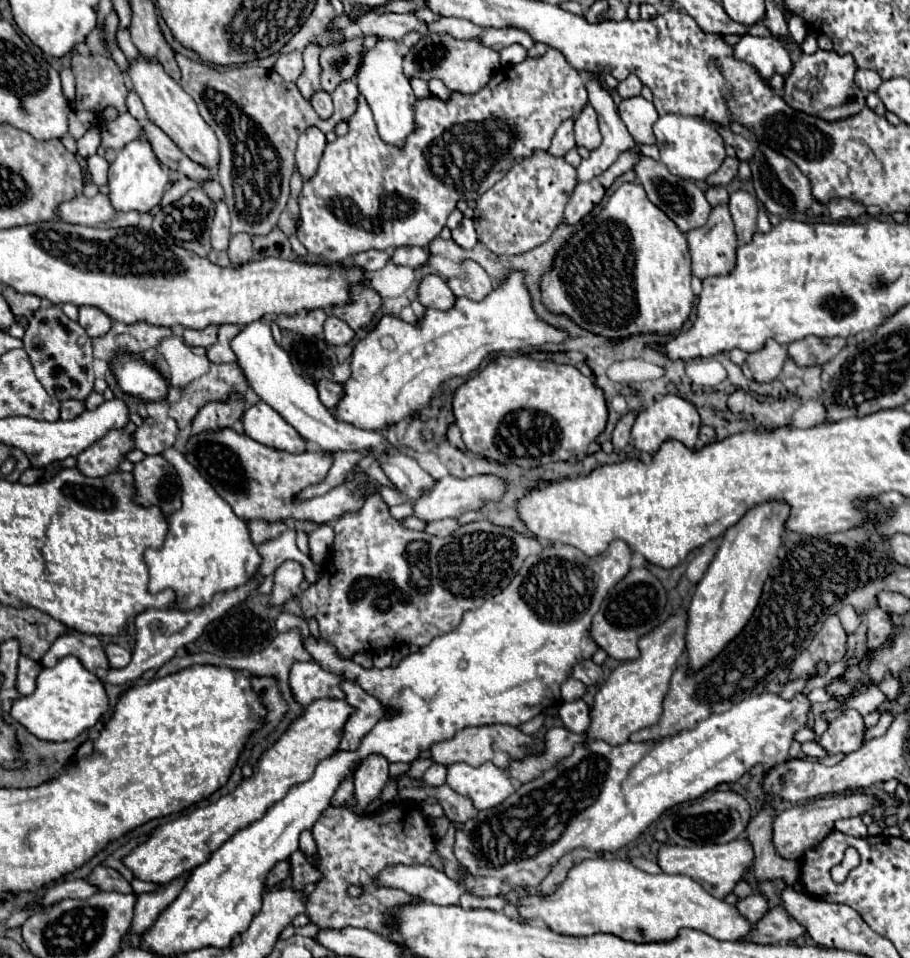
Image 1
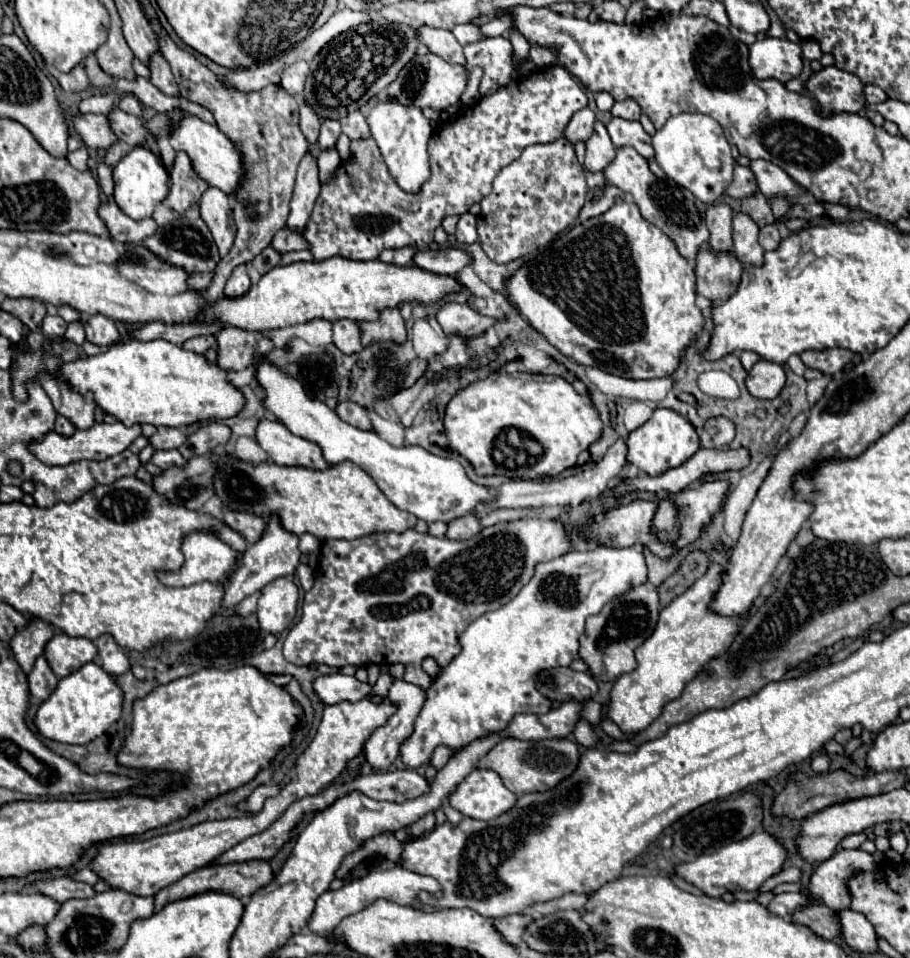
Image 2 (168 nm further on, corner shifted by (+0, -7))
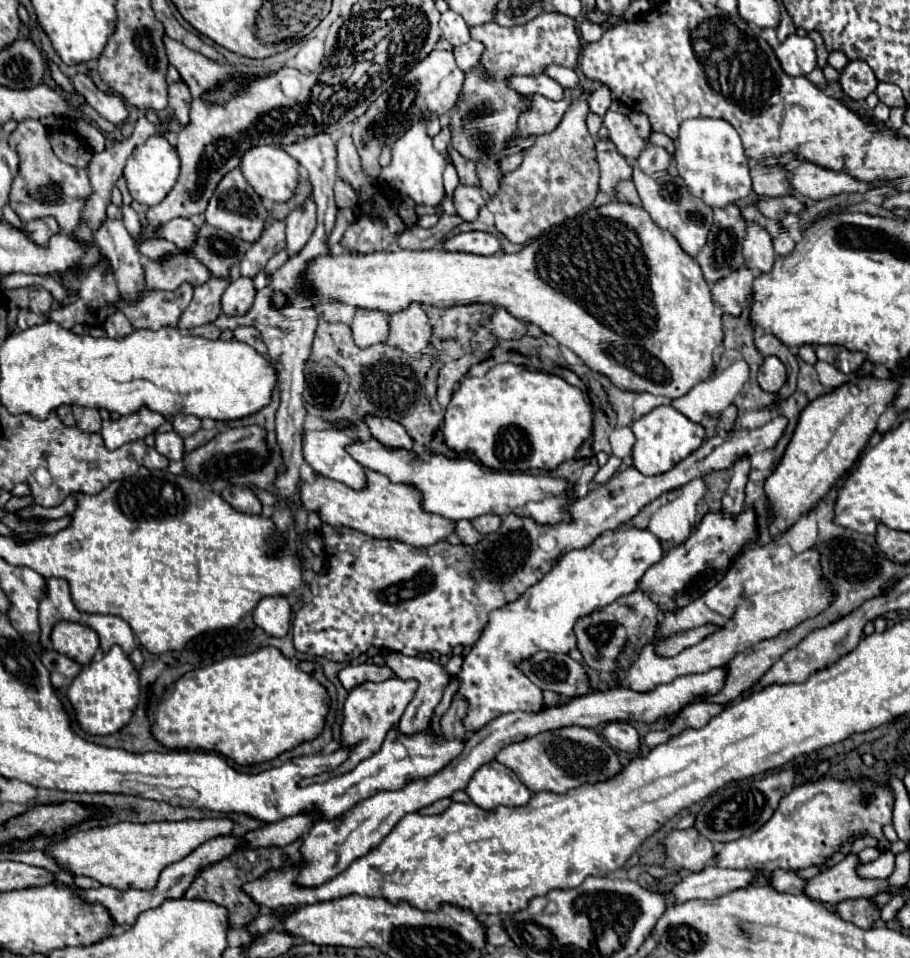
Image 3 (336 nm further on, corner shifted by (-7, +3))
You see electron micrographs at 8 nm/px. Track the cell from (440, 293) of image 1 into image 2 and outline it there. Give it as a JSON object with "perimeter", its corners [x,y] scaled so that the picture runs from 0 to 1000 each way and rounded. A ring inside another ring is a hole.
{"perimeter":[[[488,316],[479,327],[479,335],[488,343],[488,348],[508,348],[512,352],[534,348],[545,335],[541,331],[532,331],[519,325],[514,318],[505,316]]]}

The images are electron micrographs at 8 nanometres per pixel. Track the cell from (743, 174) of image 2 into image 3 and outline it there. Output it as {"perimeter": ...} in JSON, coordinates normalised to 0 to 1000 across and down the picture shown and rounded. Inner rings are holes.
{"perimeter":[[[849,174],[849,176],[841,176],[841,178],[825,178],[825,187],[827,187],[827,199],[834,206],[869,206],[869,204],[874,204],[869,189],[867,189],[867,181],[863,176]]]}

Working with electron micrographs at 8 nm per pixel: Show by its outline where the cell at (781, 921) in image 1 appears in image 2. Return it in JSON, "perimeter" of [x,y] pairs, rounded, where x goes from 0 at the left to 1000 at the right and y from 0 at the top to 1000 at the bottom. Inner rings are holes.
{"perimeter":[[[884,945],[868,955],[870,963],[886,966],[895,976],[903,980],[916,980],[923,974],[923,966],[916,949],[908,945]]]}

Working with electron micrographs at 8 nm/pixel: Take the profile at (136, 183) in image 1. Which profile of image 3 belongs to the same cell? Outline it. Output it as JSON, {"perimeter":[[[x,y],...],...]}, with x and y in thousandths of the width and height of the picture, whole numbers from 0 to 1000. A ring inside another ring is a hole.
{"perimeter":[[[166,141],[157,151],[151,151],[140,166],[135,185],[142,189],[142,201],[144,206],[155,214],[173,214],[181,208],[181,204],[188,199],[190,191],[197,183],[197,162],[192,153],[179,143],[179,141]]]}

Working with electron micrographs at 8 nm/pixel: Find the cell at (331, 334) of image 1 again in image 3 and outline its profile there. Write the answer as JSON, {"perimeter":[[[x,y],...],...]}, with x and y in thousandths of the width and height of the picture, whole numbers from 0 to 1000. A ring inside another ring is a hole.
{"perimeter":[[[395,323],[384,341],[395,362],[408,362],[412,358],[421,358],[427,350],[427,327]]]}

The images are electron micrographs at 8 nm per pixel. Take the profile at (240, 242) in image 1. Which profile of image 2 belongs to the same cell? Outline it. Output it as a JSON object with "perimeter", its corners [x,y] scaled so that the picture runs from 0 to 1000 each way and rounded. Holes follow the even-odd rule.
{"perimeter":[[[262,277],[248,293],[246,308],[248,310],[262,310],[262,308],[270,306],[270,302],[275,302],[275,289],[270,283],[270,277]]]}

